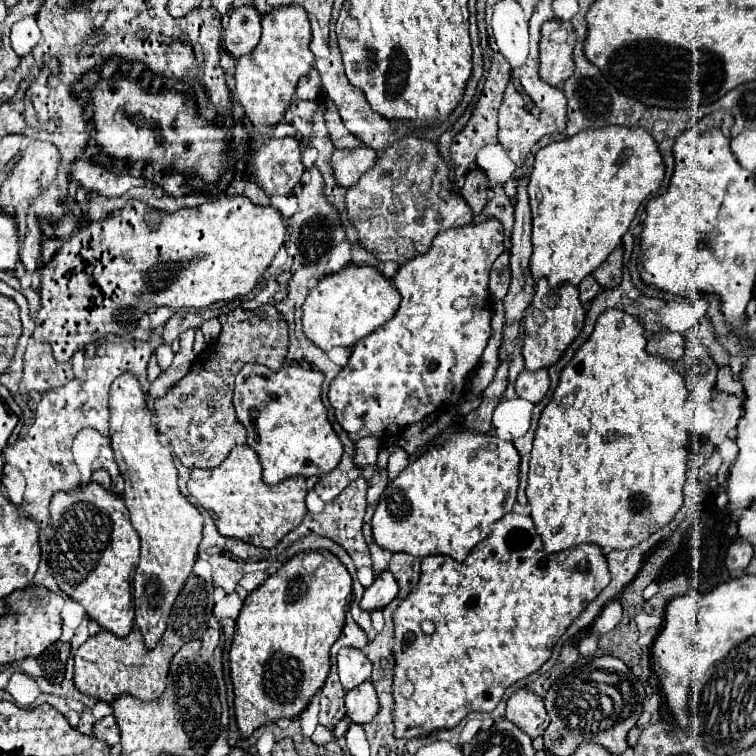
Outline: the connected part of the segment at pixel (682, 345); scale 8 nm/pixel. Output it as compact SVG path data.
M660 331L650 335L648 339L648 353L652 355L662 355L670 361L678 361L686 353L686 335L682 333L672 333L672 331Z

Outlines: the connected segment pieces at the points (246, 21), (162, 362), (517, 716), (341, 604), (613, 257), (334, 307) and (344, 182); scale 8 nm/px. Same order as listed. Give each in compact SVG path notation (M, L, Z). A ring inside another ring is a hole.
M242 5L230 13L222 43L236 59L250 53L260 41L260 13L252 5Z
M160 345L160 347L156 349L156 359L158 359L158 365L166 371L166 369L172 365L174 353L172 353L172 349L170 349L168 345Z
M520 687L510 695L506 705L506 719L514 721L532 739L542 735L550 723L550 717L544 709L544 699L526 687Z
M296 553L244 599L242 611L236 619L236 633L230 649L234 709L242 737L250 737L254 729L268 723L276 723L280 717L296 717L308 705L308 701L322 689L328 677L330 647L342 633L344 615L352 597L352 577L334 553L320 553L324 559L316 571L308 573L302 565L302 553Z
M618 247L618 249L612 251L610 257L592 273L602 287L616 287L616 285L620 283L620 279L622 279L622 257L624 257L624 249Z
M346 265L336 273L324 275L318 285L308 293L302 305L302 325L306 337L324 351L336 345L352 347L374 329L382 327L400 307L400 293L392 279L384 277L370 265Z
M356 147L356 149L338 149L332 155L332 167L336 173L336 181L342 187L352 187L358 183L358 179L370 171L376 165L376 151L368 147Z

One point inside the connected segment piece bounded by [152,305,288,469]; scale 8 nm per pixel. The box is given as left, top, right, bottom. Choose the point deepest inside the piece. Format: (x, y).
(197, 415)

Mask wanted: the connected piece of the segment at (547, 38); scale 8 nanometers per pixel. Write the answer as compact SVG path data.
M550 19L542 25L540 39L540 77L550 85L560 87L574 73L572 51L576 31L572 21Z

